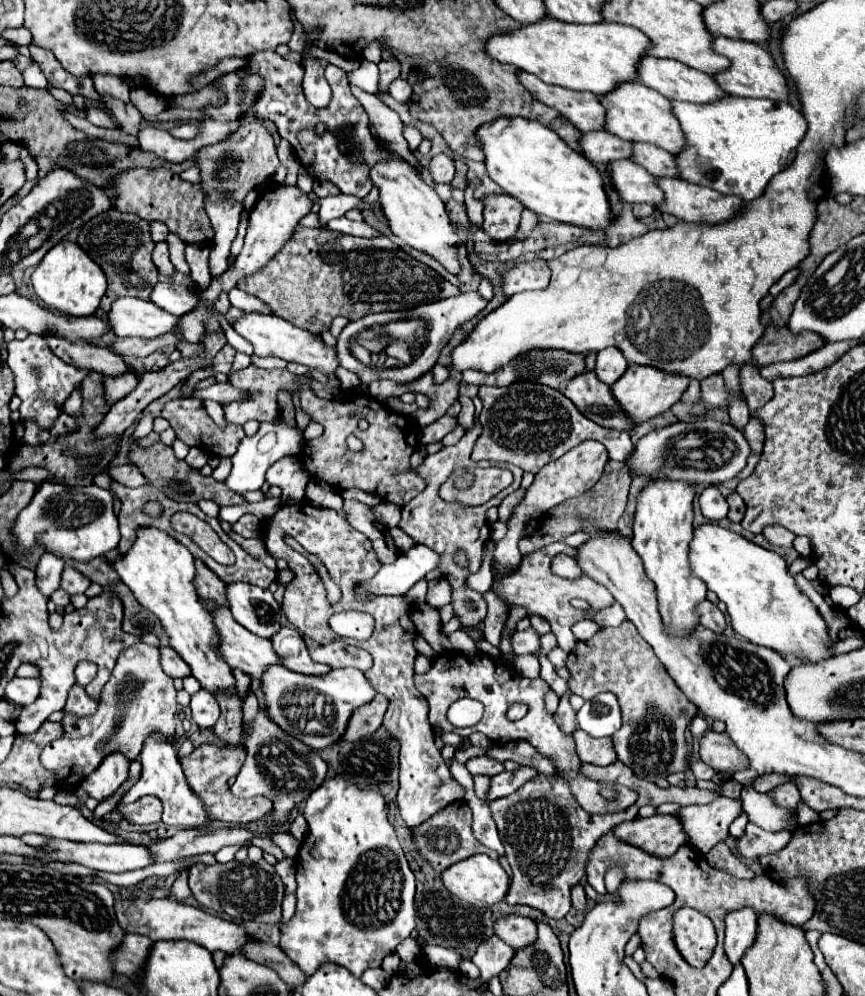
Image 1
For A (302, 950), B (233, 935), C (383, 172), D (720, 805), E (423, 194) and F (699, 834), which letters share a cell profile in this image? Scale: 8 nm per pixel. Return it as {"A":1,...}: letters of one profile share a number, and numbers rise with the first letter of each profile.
{"A":1,"B":2,"C":3,"D":4,"E":3,"F":4}

